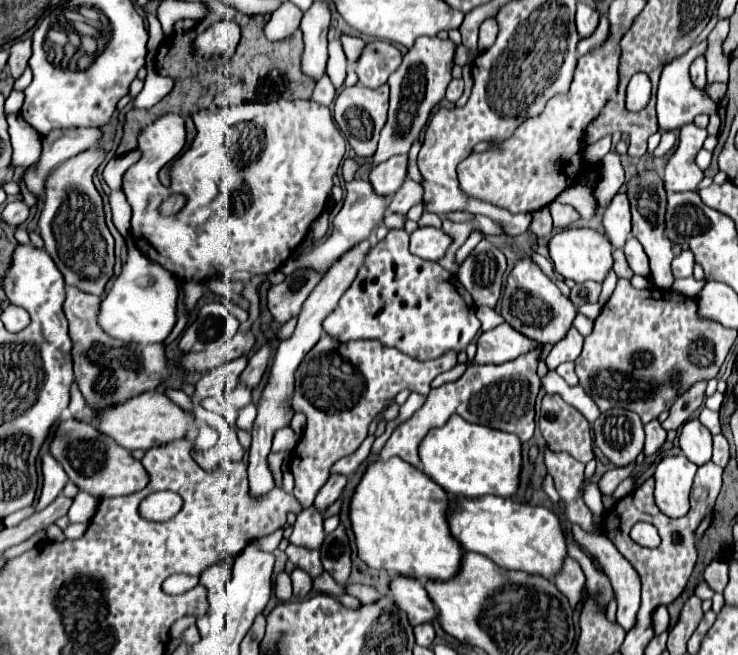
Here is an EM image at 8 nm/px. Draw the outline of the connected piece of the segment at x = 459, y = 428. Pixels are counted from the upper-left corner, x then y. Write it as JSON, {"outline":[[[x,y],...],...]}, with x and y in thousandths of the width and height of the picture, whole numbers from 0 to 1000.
{"outline":[[[614,635],[600,653],[581,660],[573,681],[568,681],[568,696],[576,724],[619,760],[652,760],[660,754],[692,760],[703,748],[706,675],[698,663],[638,647],[625,635]]]}

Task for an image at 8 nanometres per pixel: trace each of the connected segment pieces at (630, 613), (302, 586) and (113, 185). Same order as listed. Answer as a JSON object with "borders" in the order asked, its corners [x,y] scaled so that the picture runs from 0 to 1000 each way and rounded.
{"borders":[[[[794,814],[783,821],[783,831],[812,858],[817,873],[825,879],[836,916],[836,953],[852,962],[860,953],[869,916],[869,885],[860,867],[847,855],[847,849],[841,849],[841,843],[833,837],[833,831],[828,831],[828,824],[820,824],[820,815]]],[[[400,867],[397,876],[394,876],[394,885],[397,885],[397,910],[400,913],[413,913],[413,910],[421,907],[424,885],[421,885],[421,879],[413,870]]],[[[180,229],[180,232],[172,232],[167,238],[156,238],[145,247],[142,260],[140,260],[140,275],[145,278],[145,284],[150,290],[164,290],[164,272],[167,266],[183,250],[183,244],[188,244],[188,229]]]]}

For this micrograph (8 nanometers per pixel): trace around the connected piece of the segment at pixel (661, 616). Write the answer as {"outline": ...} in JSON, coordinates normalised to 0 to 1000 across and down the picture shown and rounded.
{"outline":[[[893,925],[885,937],[885,956],[888,956],[888,968],[896,968],[907,959],[907,937],[901,925]]]}

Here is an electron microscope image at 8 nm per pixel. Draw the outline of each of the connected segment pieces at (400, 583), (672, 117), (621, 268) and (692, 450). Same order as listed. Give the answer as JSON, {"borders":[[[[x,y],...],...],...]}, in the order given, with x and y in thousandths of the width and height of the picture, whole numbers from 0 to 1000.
{"borders":[[[[551,879],[533,882],[530,910],[535,922],[541,922],[546,934],[551,934],[560,956],[573,950],[587,950],[595,940],[595,931],[579,910],[579,901],[573,898],[570,885],[557,885]]],[[[934,76],[931,82],[915,89],[898,104],[893,134],[890,134],[890,180],[898,198],[920,198],[928,189],[936,189],[944,174],[961,177],[972,168],[972,159],[961,150],[961,144],[953,134],[944,134],[936,122],[934,101],[939,92],[942,92],[942,76]]],[[[841,379],[831,385],[831,397],[833,397],[831,412],[833,412],[833,418],[836,418],[839,424],[858,424],[858,415],[855,415],[855,409],[852,409],[852,403],[850,403],[847,388],[844,388]]],[[[934,641],[920,663],[920,681],[925,693],[944,711],[963,702],[963,660],[944,641]]]]}

